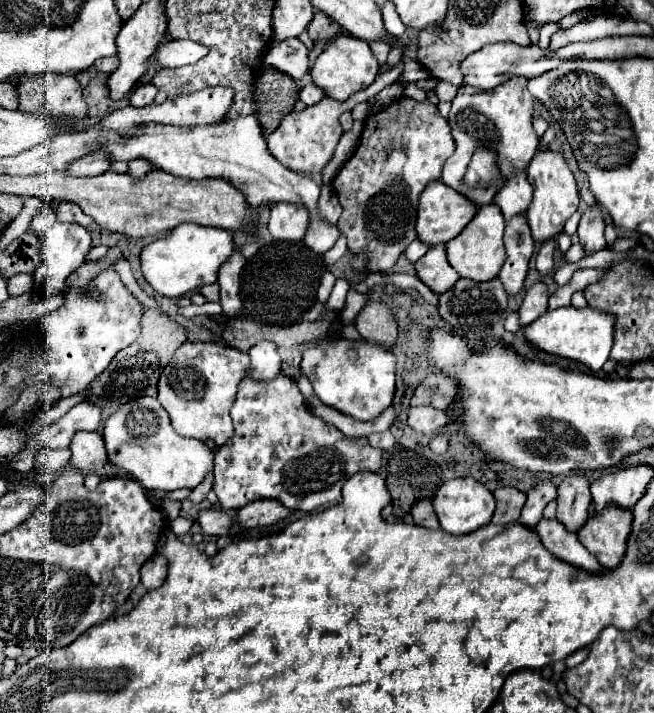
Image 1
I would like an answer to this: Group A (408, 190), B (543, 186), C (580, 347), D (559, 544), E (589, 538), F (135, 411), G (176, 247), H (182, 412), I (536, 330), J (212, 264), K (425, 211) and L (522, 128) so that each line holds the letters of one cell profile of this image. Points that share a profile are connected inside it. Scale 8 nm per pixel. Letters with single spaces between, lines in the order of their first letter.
A
B
C I
D
E
F
G J
H
K
L

